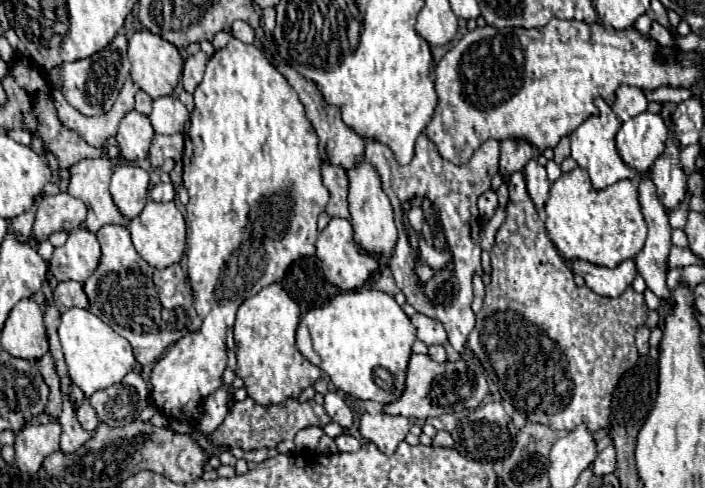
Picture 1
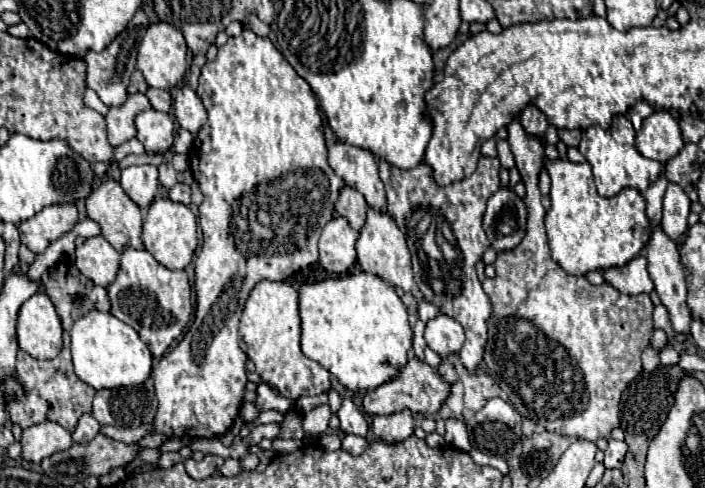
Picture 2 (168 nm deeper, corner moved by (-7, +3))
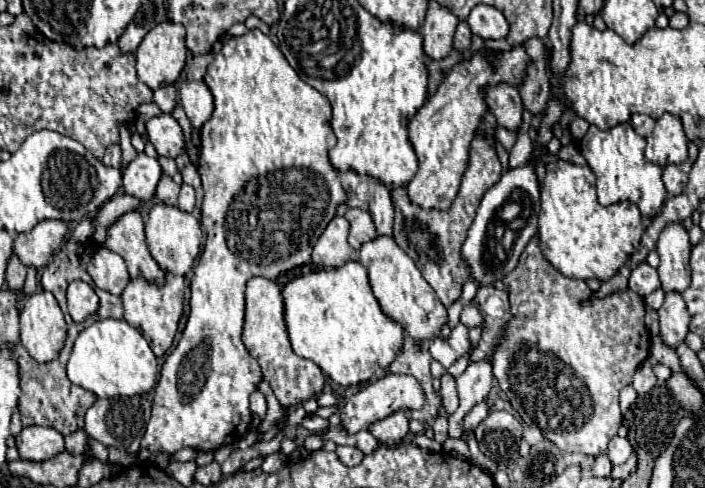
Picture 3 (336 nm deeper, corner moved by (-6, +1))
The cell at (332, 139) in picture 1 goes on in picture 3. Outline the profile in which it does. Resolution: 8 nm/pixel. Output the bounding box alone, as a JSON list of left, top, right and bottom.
[338,173,394,237]

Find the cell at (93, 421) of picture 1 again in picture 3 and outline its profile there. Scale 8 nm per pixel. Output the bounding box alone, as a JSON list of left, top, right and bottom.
[64,429,86,455]

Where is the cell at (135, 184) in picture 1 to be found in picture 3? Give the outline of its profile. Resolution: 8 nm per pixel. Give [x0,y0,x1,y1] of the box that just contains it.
[122,152,162,201]

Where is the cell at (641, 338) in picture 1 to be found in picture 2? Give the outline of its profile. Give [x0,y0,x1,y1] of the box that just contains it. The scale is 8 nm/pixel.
[643,345,659,371]

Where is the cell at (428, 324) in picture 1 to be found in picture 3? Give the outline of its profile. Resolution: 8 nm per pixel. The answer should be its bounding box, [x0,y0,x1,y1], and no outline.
[430,323,472,369]

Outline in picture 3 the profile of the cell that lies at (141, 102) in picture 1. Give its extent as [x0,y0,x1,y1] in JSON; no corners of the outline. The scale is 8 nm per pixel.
[154,85,178,113]

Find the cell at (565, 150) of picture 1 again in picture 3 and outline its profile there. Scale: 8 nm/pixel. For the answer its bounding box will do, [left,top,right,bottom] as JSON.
[570,117,590,139]

